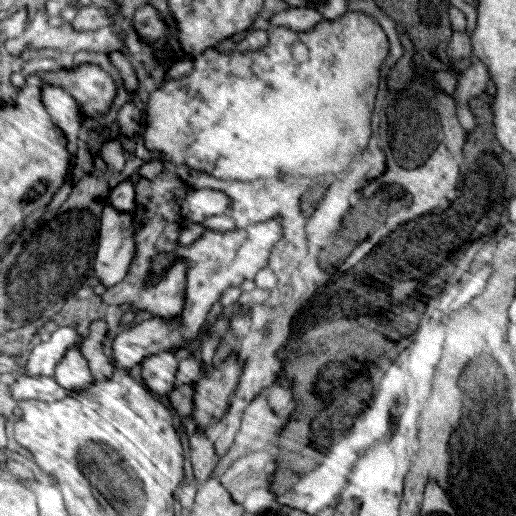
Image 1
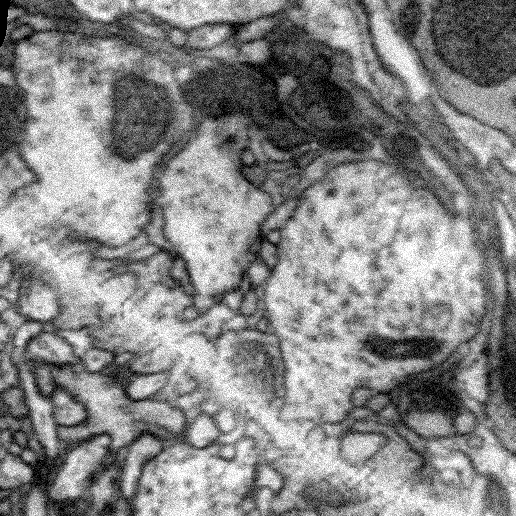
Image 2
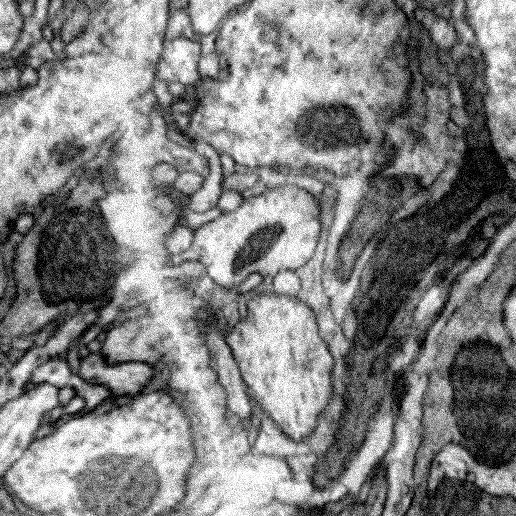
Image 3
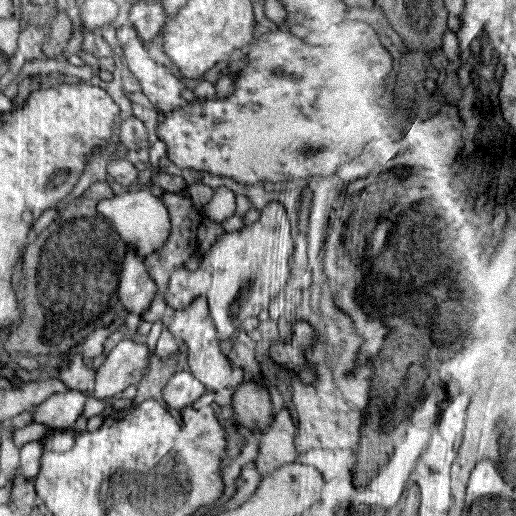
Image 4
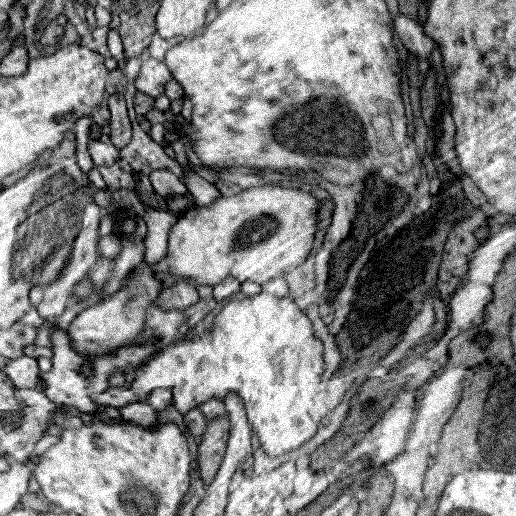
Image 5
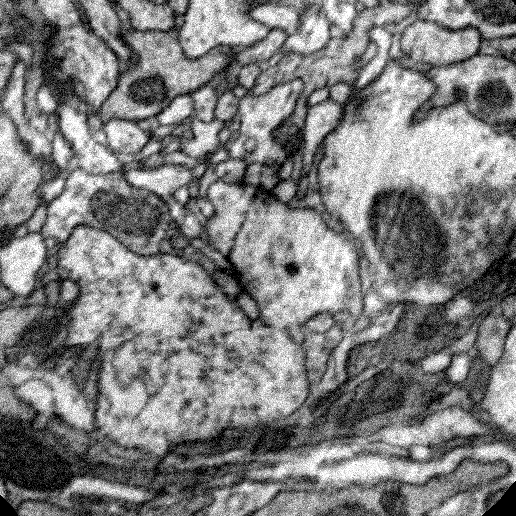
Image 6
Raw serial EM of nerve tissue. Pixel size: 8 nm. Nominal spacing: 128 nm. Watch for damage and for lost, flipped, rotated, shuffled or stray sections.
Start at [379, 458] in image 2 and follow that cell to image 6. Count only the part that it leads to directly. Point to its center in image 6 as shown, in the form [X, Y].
[12, 193]

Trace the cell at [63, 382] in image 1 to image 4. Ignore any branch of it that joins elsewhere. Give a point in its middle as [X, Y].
[127, 365]

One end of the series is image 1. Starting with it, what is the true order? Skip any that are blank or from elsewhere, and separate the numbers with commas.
1, 4, 3, 5, 6, 2

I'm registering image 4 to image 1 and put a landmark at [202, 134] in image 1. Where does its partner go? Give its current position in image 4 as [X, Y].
[210, 150]

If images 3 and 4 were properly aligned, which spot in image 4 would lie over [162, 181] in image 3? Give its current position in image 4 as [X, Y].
[175, 197]

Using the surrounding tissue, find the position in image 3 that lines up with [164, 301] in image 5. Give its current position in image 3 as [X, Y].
[188, 285]

